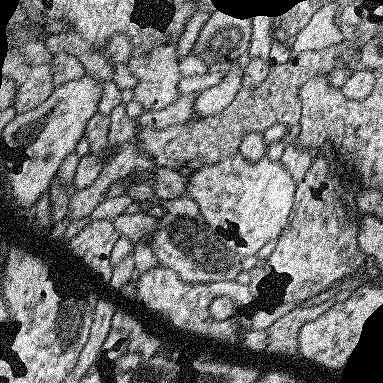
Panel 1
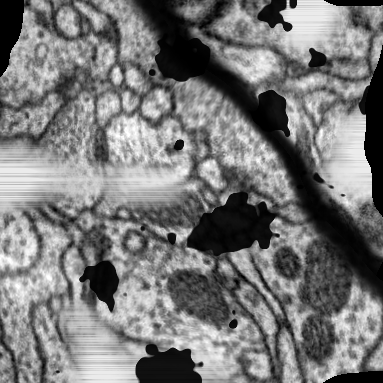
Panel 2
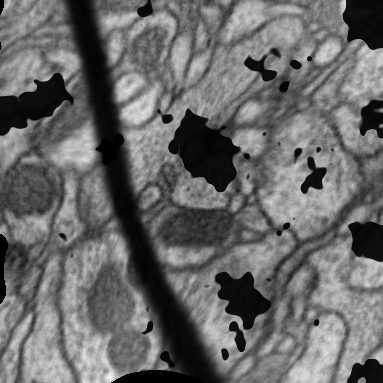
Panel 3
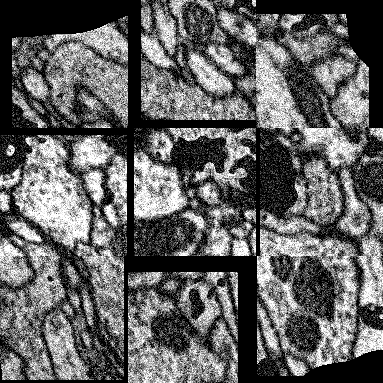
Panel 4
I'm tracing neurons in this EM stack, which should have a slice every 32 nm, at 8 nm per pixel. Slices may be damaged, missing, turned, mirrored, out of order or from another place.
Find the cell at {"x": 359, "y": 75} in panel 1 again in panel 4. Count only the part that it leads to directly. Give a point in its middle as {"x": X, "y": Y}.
{"x": 33, "y": 84}

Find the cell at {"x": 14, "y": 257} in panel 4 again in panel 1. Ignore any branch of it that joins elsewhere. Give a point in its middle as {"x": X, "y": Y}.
{"x": 352, "y": 333}

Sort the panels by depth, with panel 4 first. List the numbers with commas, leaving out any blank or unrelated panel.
4, 3, 2, 1

